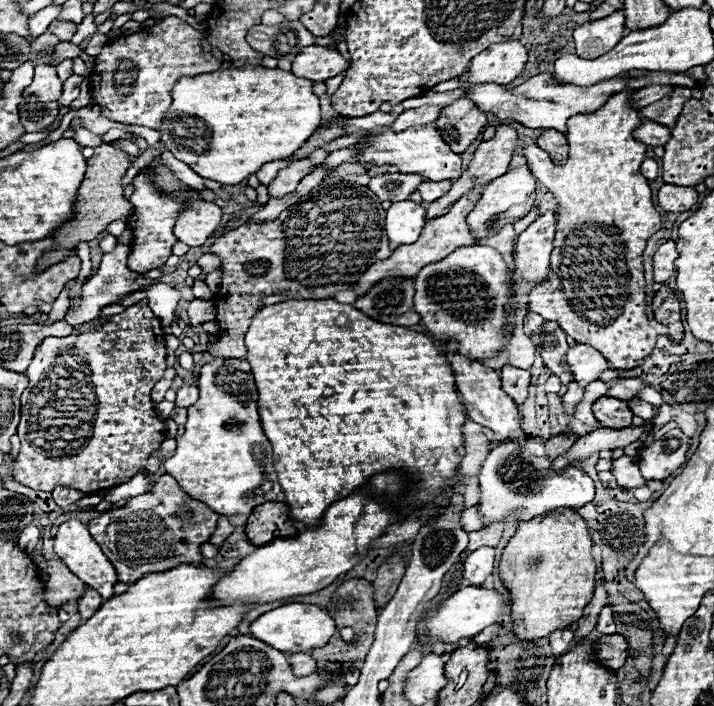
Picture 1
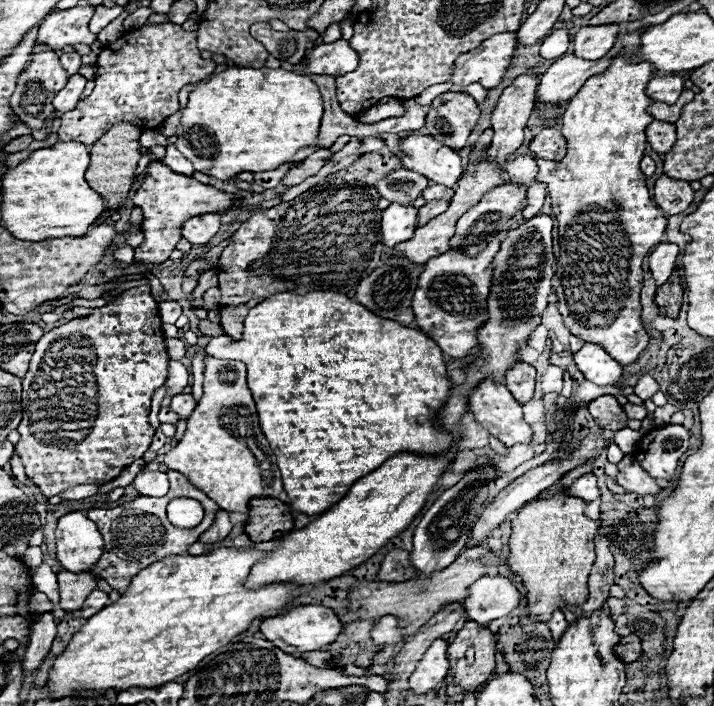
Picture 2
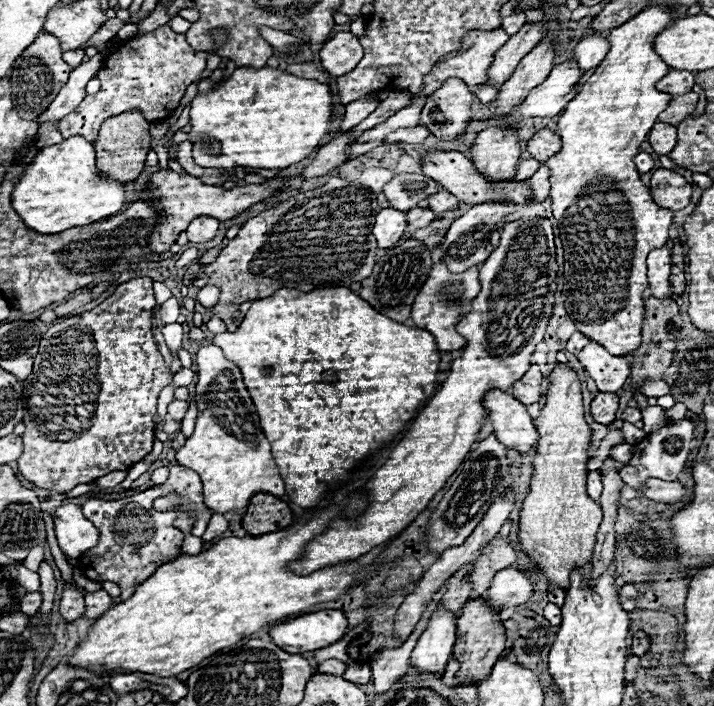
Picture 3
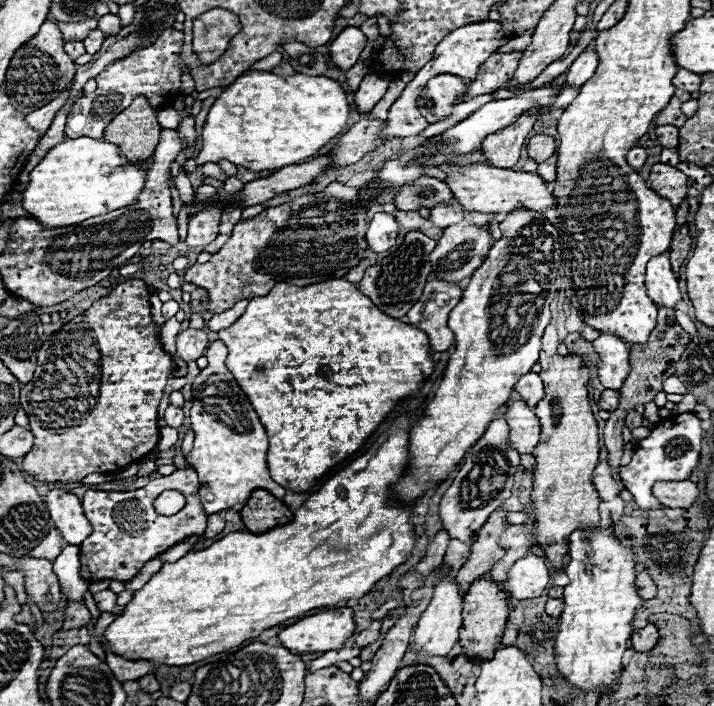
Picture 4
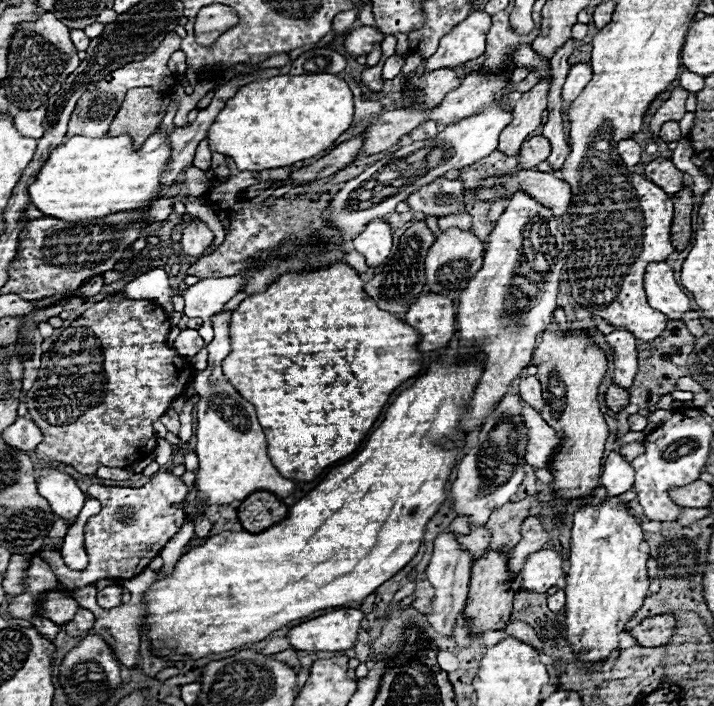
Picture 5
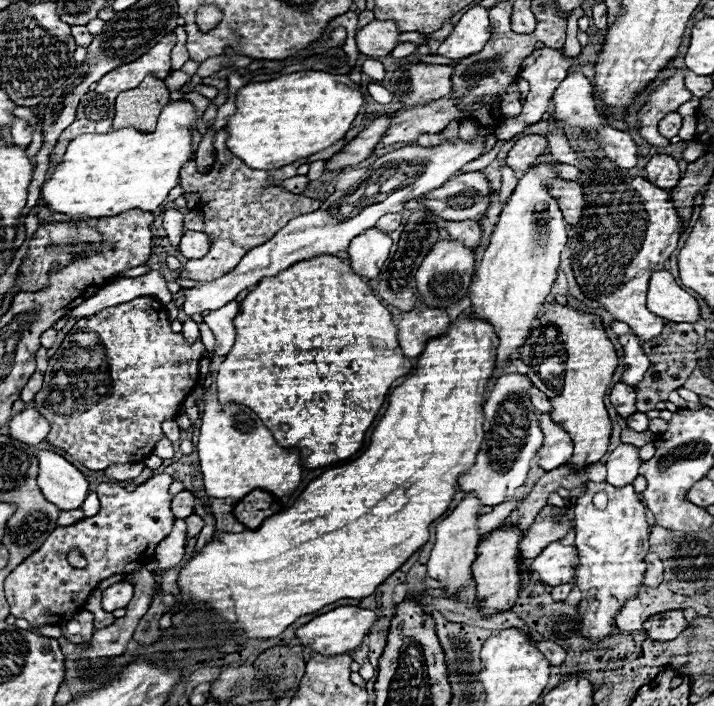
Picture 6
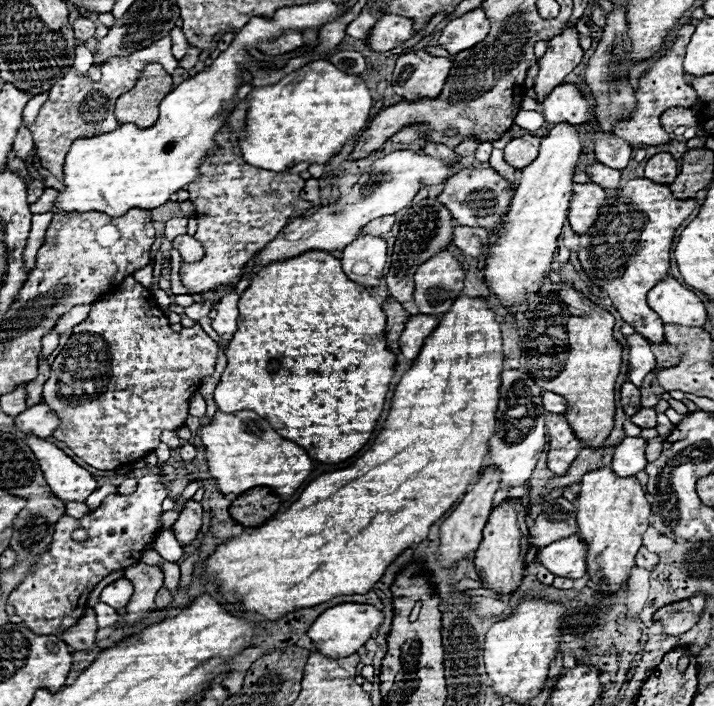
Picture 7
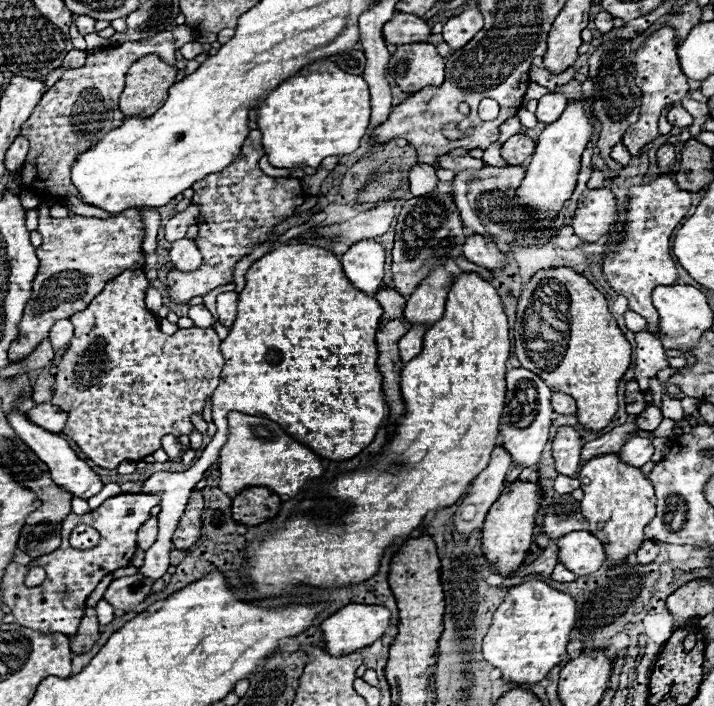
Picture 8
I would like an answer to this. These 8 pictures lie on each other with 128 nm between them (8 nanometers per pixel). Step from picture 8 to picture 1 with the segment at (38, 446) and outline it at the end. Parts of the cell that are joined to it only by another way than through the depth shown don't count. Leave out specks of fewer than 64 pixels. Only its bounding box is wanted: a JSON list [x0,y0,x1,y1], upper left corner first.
[54,518,118,598]

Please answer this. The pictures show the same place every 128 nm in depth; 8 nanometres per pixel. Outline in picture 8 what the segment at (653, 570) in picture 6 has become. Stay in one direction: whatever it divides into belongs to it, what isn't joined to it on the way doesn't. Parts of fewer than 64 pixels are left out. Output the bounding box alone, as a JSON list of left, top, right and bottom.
[636,540,658,562]

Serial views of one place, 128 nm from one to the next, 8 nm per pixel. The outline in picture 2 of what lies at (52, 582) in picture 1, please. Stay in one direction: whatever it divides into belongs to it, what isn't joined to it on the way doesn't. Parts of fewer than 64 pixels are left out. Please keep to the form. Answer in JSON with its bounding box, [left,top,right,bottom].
[28,572,96,614]

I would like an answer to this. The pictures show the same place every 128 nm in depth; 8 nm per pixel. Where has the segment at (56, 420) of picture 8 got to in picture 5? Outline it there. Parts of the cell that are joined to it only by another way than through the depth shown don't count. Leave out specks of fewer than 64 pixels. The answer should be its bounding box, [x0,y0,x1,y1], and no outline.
[2,418,42,452]

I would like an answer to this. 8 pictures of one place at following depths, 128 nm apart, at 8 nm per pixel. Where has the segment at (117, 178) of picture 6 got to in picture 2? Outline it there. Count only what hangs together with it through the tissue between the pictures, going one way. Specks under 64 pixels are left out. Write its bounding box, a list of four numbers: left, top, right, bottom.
[2,142,106,242]

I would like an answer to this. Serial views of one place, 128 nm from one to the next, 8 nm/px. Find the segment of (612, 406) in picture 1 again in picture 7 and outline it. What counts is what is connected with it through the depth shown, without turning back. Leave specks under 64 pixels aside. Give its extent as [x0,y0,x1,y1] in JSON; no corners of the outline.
[620,382,642,416]

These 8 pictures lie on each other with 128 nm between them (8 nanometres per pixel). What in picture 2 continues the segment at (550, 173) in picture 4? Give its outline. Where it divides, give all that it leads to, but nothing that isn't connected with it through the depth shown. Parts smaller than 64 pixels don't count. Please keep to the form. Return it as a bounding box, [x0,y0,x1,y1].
[522,182,546,220]

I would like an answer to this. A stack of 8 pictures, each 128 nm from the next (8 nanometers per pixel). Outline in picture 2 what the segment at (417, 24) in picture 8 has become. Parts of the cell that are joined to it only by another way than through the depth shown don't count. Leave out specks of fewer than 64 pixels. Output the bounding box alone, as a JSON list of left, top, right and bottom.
[308,40,358,76]

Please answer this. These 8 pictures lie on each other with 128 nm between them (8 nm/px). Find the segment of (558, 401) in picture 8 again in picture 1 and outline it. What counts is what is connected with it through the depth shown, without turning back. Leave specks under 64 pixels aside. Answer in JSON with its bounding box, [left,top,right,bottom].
[502,366,530,404]

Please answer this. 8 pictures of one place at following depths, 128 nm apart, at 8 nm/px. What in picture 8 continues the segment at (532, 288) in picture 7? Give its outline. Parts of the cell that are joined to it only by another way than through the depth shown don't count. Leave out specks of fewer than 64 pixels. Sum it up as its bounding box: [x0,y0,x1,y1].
[516,98,596,228]

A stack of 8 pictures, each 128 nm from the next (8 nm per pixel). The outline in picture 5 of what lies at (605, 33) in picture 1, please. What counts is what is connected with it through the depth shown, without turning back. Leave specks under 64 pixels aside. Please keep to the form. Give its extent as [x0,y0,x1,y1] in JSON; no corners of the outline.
[562,64,592,104]

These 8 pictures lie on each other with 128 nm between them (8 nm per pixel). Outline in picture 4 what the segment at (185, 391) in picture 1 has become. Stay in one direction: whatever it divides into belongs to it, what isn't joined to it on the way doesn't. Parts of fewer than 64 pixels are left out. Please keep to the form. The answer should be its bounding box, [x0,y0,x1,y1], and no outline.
[164,406,184,428]

